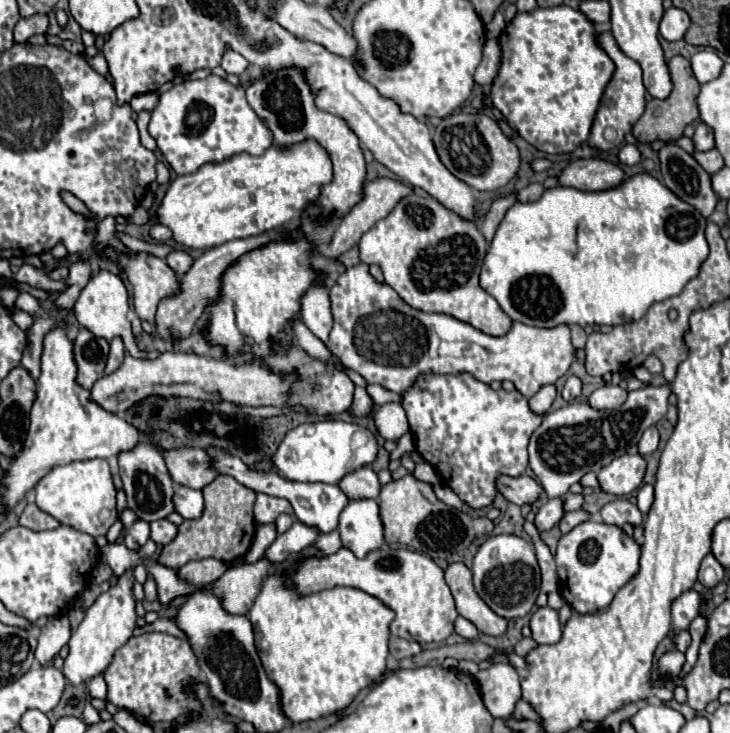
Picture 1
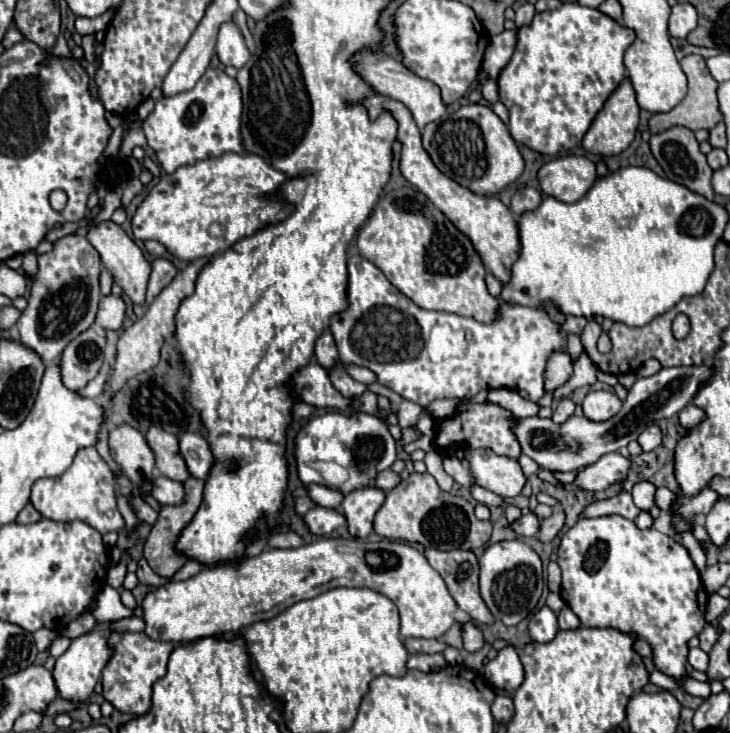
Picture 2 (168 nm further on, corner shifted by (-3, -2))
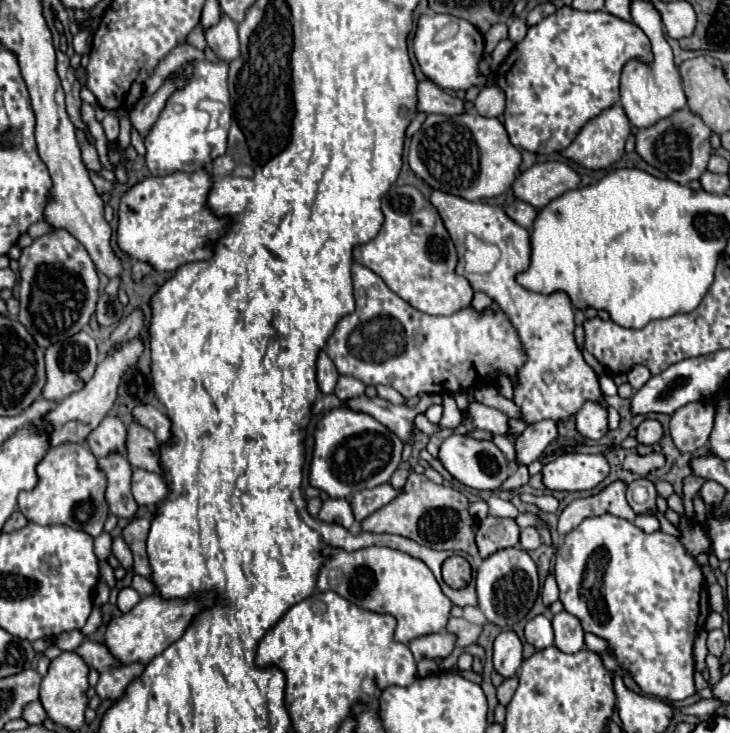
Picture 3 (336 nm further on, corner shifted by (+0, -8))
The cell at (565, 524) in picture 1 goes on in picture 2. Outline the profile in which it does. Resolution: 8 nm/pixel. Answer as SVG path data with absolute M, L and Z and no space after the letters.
M555 508L553 514L543 520L543 526L539 530L539 540L551 542L557 536L557 532L563 528L563 524L565 524L565 512L561 508Z

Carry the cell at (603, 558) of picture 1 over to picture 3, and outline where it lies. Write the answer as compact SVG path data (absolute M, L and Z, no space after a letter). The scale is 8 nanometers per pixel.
M602 514L602 516L594 516L594 518L586 518L580 522L578 528L574 528L564 542L558 546L556 550L556 582L560 588L560 600L566 608L566 612L570 612L572 616L576 616L584 628L584 632L592 632L598 638L606 640L614 660L618 662L618 666L628 672L632 676L632 680L642 688L644 694L652 694L664 700L684 700L688 696L692 696L694 690L694 640L698 636L698 632L704 628L704 622L710 614L708 608L708 592L706 592L706 582L704 582L704 574L700 570L700 566L696 564L696 560L692 556L688 556L688 552L684 552L684 546L678 542L676 536L664 534L664 532L652 532L646 534L640 528L636 528L632 522L628 520L620 520L618 516L612 514Z

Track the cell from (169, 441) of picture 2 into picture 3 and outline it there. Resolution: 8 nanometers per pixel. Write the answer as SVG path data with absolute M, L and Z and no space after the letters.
M132 422L126 426L126 456L134 468L144 468L156 474L160 472L158 440L148 428Z

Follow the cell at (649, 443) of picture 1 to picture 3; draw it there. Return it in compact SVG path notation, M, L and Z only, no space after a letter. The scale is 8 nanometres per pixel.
M646 418L638 426L638 442L640 444L656 444L662 438L662 424L658 420Z

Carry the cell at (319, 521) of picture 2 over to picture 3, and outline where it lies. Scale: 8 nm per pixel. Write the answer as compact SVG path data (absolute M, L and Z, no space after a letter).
M328 498L322 504L318 518L328 524L342 524L344 528L350 528L354 524L354 512L346 498Z

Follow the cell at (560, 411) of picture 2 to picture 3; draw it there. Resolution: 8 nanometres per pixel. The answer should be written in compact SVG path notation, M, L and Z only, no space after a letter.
M542 420L542 422L536 422L536 424L526 426L526 430L514 442L516 462L528 466L530 462L538 460L544 454L546 446L556 436L558 436L558 426L552 420Z

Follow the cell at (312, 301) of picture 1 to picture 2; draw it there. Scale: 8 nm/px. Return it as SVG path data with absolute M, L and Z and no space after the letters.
M327 328L315 342L315 358L323 368L333 368L337 362L337 348L335 348L335 340L331 330Z

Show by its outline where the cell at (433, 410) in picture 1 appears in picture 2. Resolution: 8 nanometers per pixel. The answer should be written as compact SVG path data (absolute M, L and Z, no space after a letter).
M463 398L457 406L455 406L455 414L447 416L443 420L437 422L437 430L435 430L435 440L433 440L433 448L439 450L439 456L449 456L453 454L461 444L465 444L469 450L475 448L489 448L499 456L507 456L511 460L519 460L521 456L521 444L513 432L513 426L517 424L517 418L511 410L501 408L499 404L489 404L489 402L471 402L467 398Z

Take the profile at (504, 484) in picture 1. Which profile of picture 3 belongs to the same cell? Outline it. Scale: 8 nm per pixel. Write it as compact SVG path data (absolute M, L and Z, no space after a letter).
M452 434L442 440L438 460L458 482L476 490L496 490L508 478L508 462L498 446L492 440L478 440L470 434Z

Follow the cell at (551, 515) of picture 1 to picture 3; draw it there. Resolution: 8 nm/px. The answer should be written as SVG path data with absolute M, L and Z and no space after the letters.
M488 516L488 518L480 520L478 532L476 532L478 554L480 554L480 558L488 558L490 554L494 554L502 548L518 546L518 538L520 538L520 528L516 526L514 520Z

